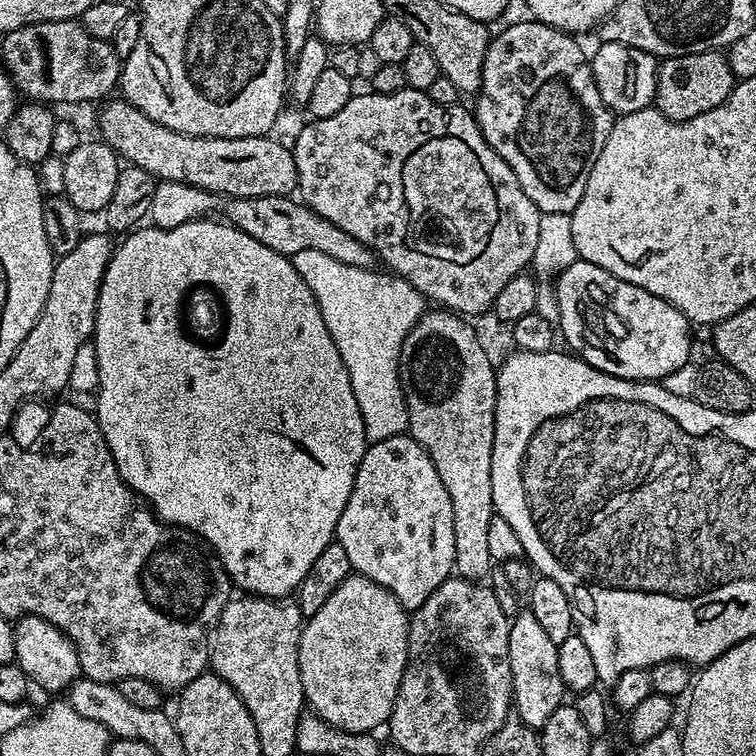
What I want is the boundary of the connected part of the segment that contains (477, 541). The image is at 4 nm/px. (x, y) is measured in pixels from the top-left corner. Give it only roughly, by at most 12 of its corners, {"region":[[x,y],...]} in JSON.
{"region":[[467,319],[406,334],[408,432],[454,514],[454,572],[494,567],[496,374]]}

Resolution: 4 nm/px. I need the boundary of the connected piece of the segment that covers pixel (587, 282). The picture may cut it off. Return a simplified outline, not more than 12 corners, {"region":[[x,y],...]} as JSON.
{"region":[[579,258],[559,335],[590,366],[662,382],[693,359],[682,310]]}

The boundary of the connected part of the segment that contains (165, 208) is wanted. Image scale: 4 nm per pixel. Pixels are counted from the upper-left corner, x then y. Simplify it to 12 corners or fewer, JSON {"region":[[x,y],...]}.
{"region":[[161,180],[155,227],[211,217],[291,258],[377,267],[358,238],[291,195],[222,199]]}

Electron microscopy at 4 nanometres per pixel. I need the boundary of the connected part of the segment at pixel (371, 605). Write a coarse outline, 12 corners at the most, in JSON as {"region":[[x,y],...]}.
{"region":[[348,576],[300,630],[307,707],[387,725],[409,613]]}

